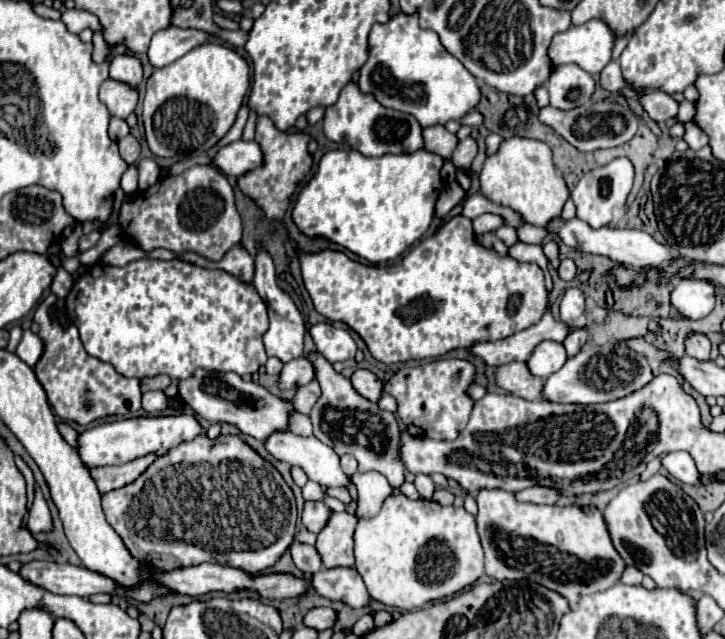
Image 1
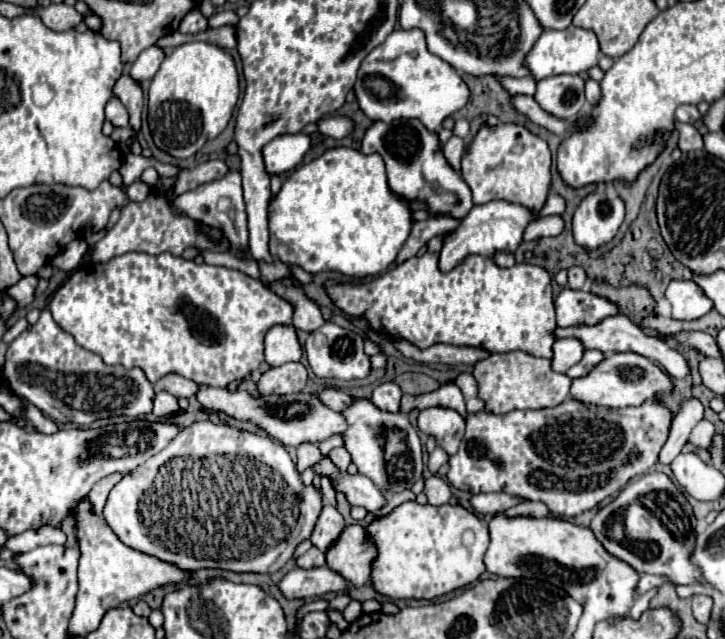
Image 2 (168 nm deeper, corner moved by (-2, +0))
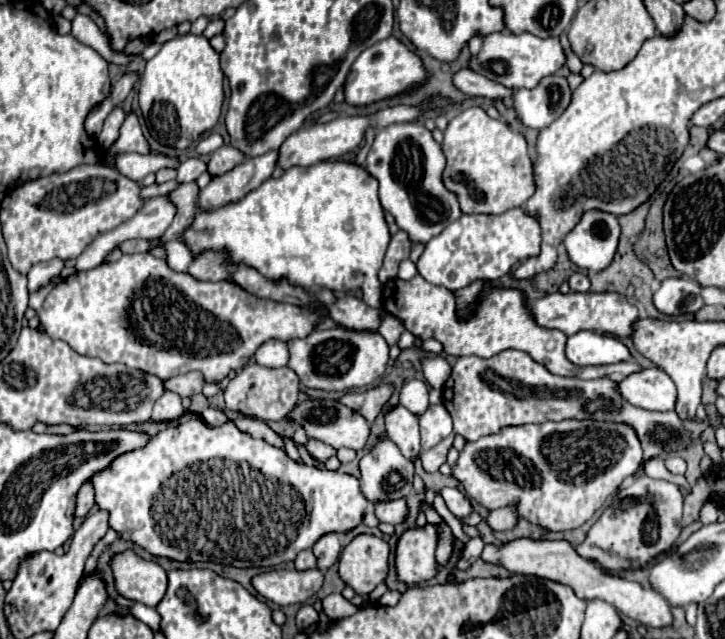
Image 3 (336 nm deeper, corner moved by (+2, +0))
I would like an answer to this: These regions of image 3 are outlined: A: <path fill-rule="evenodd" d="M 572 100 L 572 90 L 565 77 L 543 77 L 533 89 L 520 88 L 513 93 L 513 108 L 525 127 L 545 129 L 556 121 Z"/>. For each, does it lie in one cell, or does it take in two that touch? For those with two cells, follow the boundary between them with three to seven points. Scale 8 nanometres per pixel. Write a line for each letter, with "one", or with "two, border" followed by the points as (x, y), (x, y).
A: one

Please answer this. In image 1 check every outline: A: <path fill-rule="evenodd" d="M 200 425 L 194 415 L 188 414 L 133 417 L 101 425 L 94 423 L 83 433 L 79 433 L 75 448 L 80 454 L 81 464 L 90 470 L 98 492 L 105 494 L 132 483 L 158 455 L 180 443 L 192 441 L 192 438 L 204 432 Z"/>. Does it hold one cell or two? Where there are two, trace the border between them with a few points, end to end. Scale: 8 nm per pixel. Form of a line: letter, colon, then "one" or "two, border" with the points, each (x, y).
A: two, border (157, 455), (150, 453), (121, 464), (103, 465), (90, 470)

